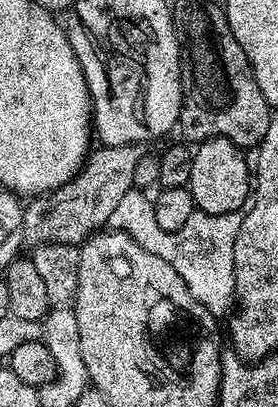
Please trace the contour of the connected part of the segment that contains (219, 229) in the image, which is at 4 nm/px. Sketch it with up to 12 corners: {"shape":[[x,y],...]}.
{"shape":[[135,186],[109,227],[164,258],[213,316],[234,308],[241,211],[195,211],[178,232]]}

